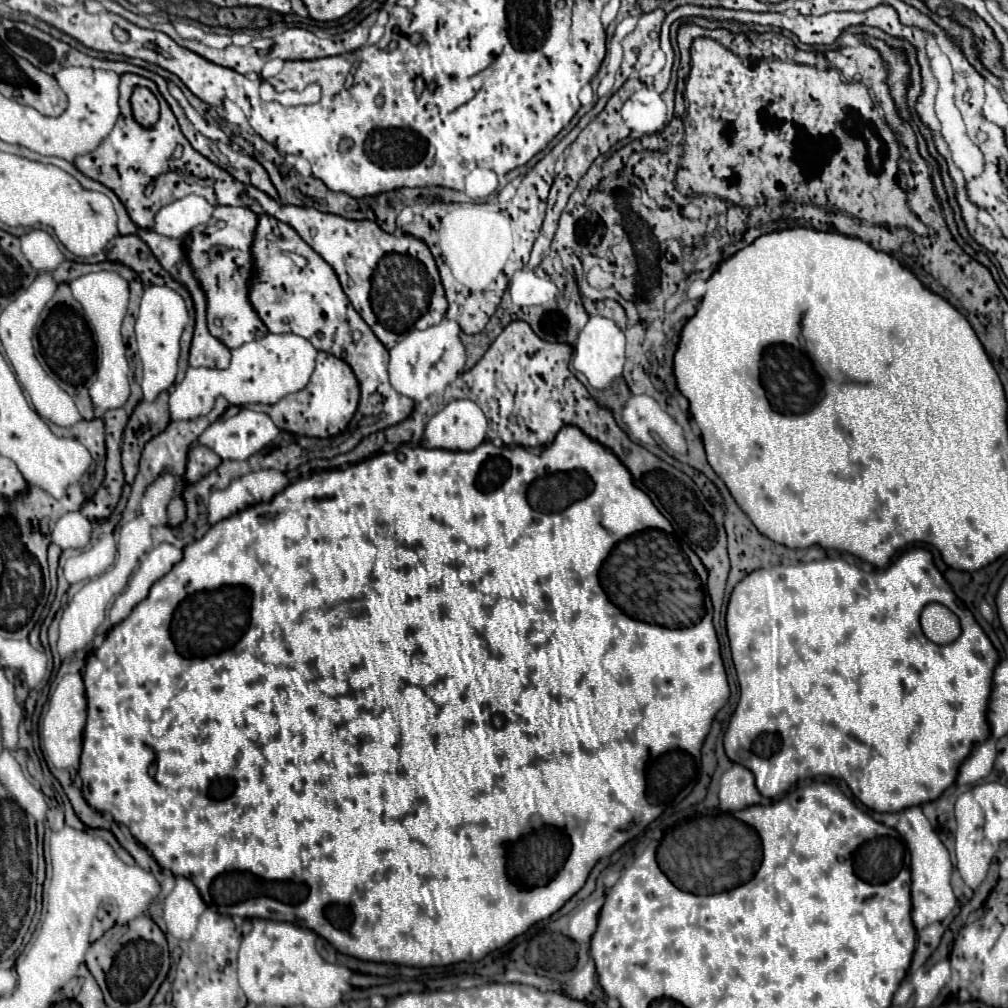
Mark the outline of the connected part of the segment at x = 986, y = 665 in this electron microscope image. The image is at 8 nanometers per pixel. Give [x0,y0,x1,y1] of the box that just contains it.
[723,546,999,812]

